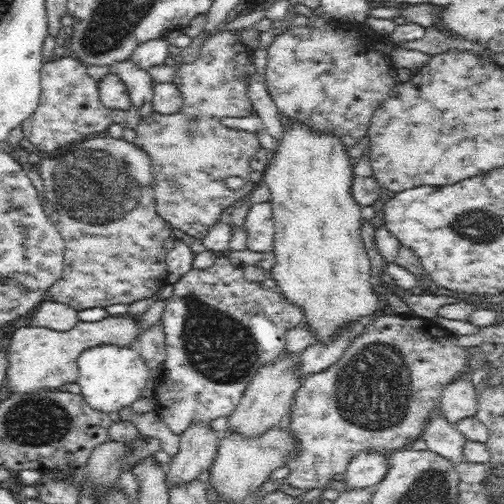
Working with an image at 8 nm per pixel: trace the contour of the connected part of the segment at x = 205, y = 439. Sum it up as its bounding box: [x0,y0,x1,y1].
[165,421,218,488]

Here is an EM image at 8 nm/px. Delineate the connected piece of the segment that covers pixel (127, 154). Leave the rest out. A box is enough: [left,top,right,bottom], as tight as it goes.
[40,136,172,311]

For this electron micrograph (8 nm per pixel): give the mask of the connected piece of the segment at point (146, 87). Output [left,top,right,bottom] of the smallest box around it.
[114,59,154,110]

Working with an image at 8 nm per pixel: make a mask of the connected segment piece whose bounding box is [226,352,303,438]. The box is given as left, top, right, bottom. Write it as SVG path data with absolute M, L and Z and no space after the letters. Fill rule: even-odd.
M284 352L269 363L252 377L236 410L228 416L226 433L236 432L246 438L257 437L260 433L281 424L281 418L286 417L291 409L296 390L303 382L303 378L299 375L298 355Z

